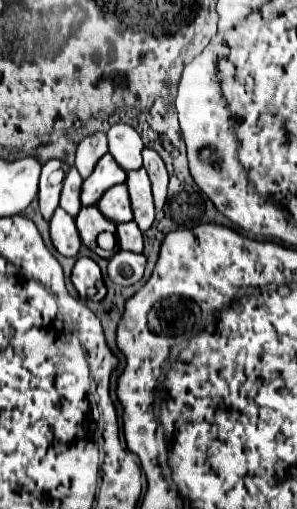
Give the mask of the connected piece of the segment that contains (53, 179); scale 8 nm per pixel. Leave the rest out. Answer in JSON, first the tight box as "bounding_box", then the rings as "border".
{"bounding_box":[38,159,70,221],"border":[[[52,159],[42,167],[38,201],[40,201],[40,213],[46,221],[50,221],[54,209],[58,207],[62,181],[64,181],[64,175],[68,173],[68,169],[70,167],[64,161],[58,161],[58,159]]]}

